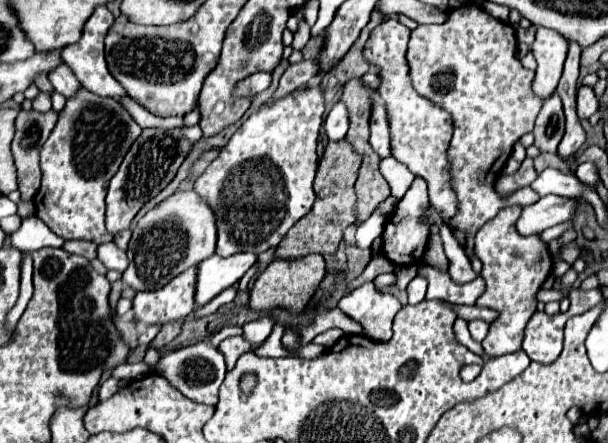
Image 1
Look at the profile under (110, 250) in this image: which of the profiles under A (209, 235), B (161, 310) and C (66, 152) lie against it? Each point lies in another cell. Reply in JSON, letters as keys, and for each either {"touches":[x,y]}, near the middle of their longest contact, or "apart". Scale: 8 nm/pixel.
{"A":{"touches":[127,261]},"B":"apart","C":{"touches":[104,242]}}

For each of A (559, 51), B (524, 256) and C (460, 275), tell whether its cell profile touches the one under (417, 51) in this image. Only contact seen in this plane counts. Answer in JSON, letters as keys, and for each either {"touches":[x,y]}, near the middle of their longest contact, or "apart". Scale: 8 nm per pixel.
{"A":{"touches":[532,88]},"B":{"touches":[491,219]},"C":{"touches":[457,240]}}

